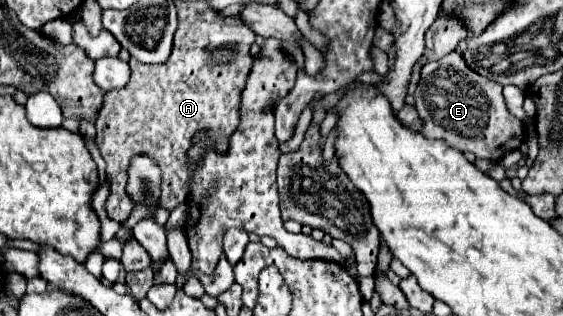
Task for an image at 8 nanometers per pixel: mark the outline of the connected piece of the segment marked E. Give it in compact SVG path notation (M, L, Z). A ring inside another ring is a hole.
M456 51L422 67L414 99L426 139L442 139L448 147L474 153L476 159L498 161L526 141L524 123L506 109L502 85L472 71Z

